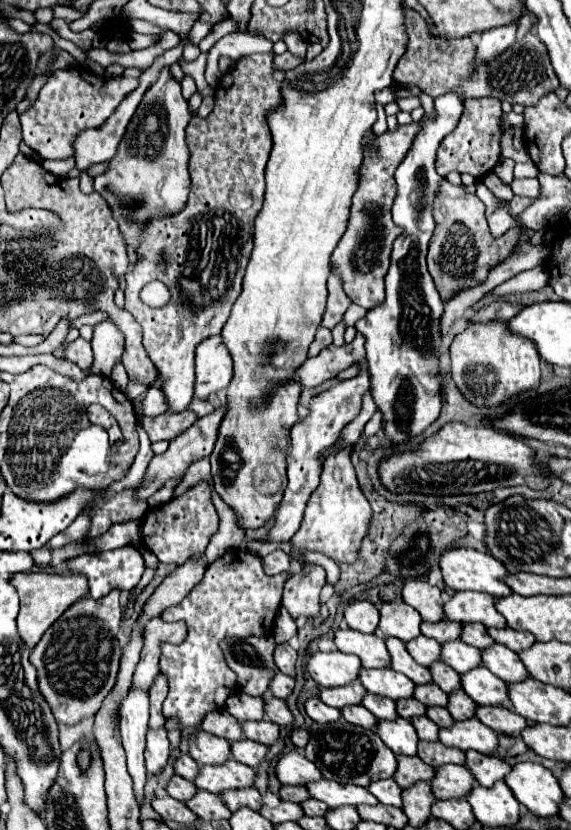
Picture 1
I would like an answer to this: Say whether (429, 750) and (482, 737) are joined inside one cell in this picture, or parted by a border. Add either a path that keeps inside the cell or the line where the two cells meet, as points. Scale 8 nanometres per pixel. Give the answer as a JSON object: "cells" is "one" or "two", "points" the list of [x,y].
{"cells":"two","points":[[438,740],[441,743],[443,743],[443,745],[455,746],[461,749],[461,751],[465,752]]}

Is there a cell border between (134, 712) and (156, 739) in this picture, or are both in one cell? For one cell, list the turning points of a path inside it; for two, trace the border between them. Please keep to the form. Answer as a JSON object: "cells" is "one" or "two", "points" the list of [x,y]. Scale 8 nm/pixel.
{"cells":"two","points":[[148,728],[146,734],[146,747],[144,752],[146,772],[148,773],[148,775]]}

